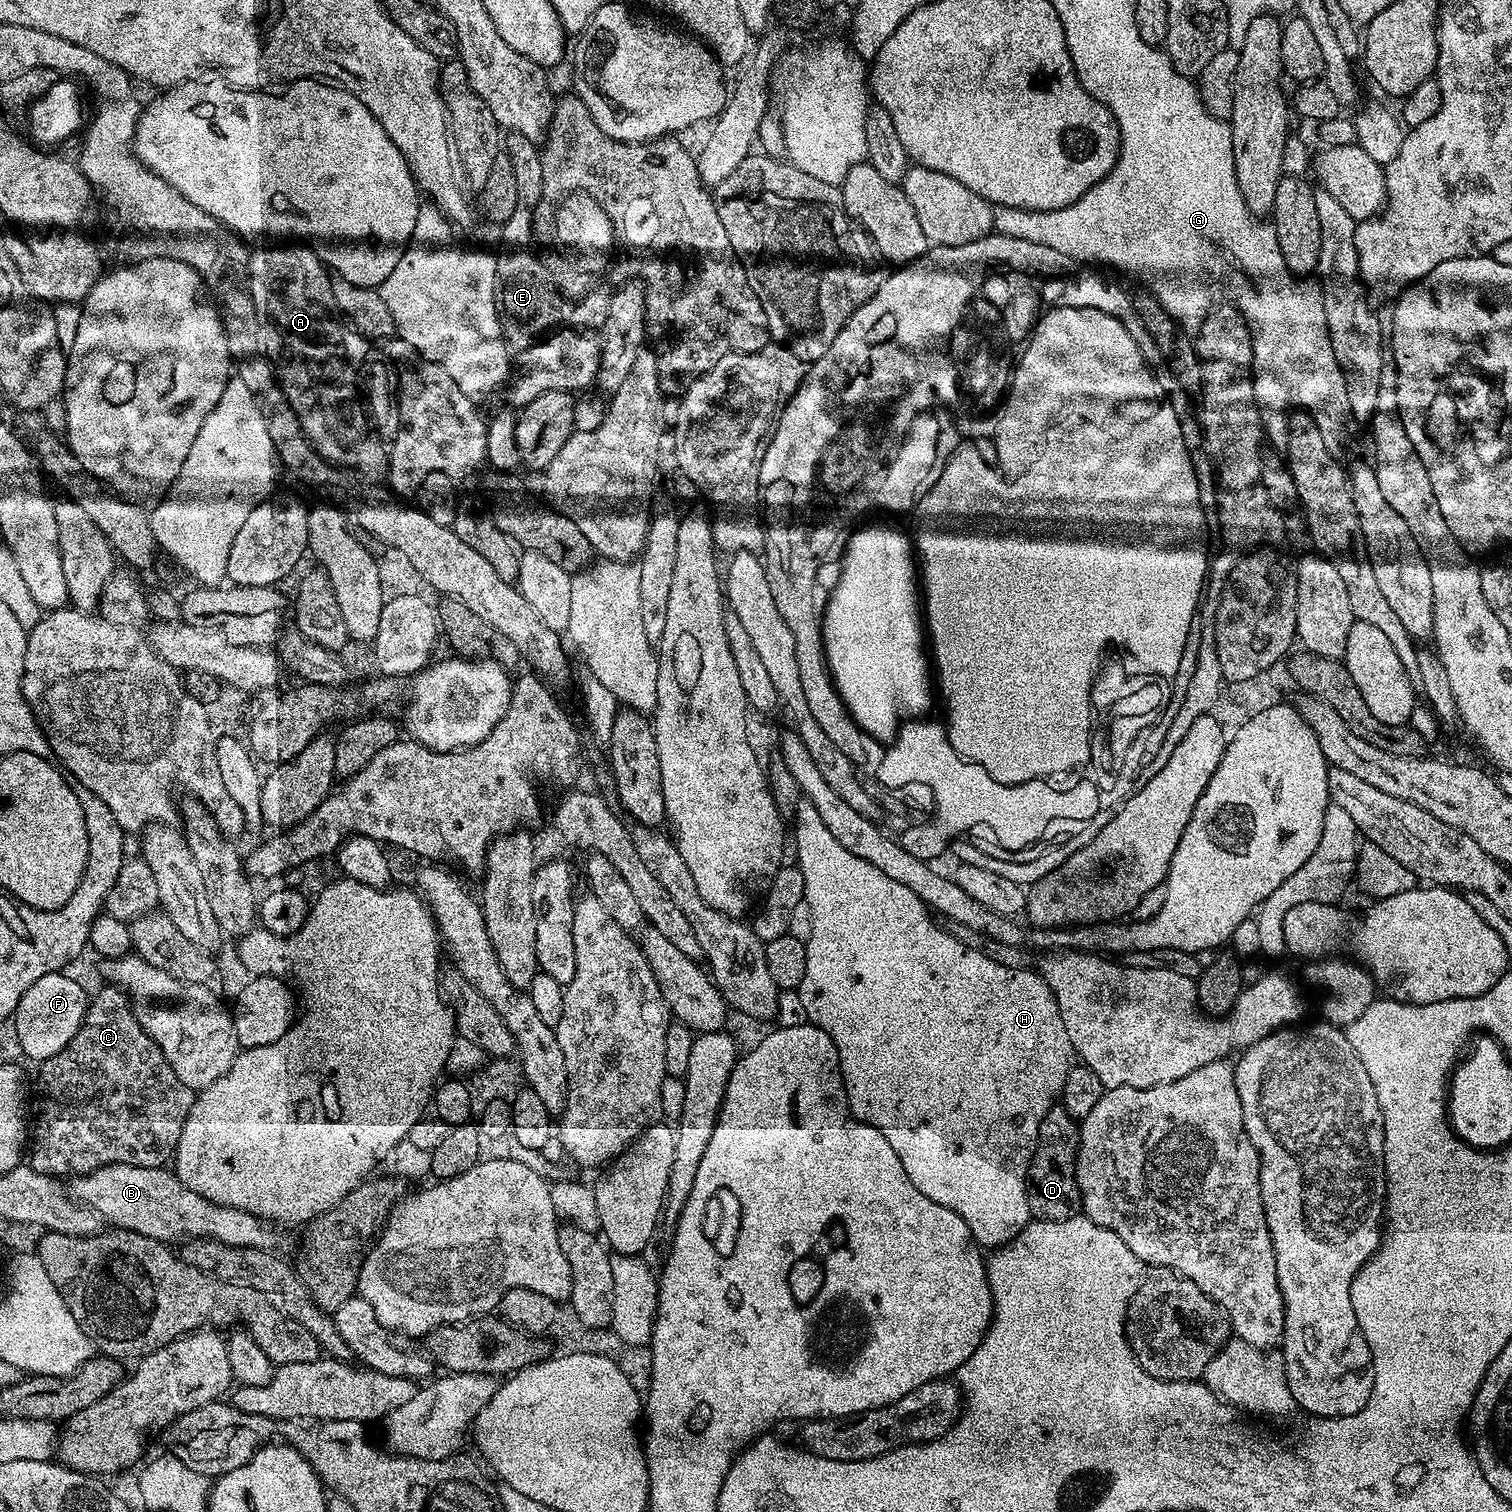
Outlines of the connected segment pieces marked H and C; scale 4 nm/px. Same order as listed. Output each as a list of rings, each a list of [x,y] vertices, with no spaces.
[[[807,802],[796,807],[796,860],[804,879],[804,904],[812,907],[812,929],[806,935],[806,978],[802,978],[798,989],[800,1004],[809,1021],[819,1024],[834,1042],[840,1059],[840,1073],[844,1079],[844,1089],[848,1099],[848,1108],[857,1120],[865,1120],[874,1126],[890,1142],[906,1178],[938,1206],[946,1206],[963,1218],[973,1240],[984,1250],[995,1250],[1008,1244],[1033,1219],[1028,1205],[1028,1167],[1038,1142],[1038,1130],[1045,1114],[1054,1107],[1062,1086],[1066,1086],[1066,1074],[1074,1066],[1074,1053],[1070,1034],[1066,1034],[1066,1022],[1058,1010],[1058,1002],[1050,986],[1039,971],[1027,972],[1029,953],[1024,948],[1006,946],[1002,942],[985,939],[984,952],[976,948],[967,948],[956,936],[951,936],[944,928],[935,924],[933,913],[924,904],[914,890],[886,878],[882,870],[870,866],[858,854],[850,854],[830,830],[818,818],[818,810]]]
[[[107,986],[97,996],[93,995],[88,1001],[88,1009],[84,1015],[82,1026],[74,1038],[61,1052],[54,1054],[48,1060],[39,1065],[40,1068],[40,1113],[35,1113],[34,1123],[30,1128],[30,1163],[35,1172],[41,1172],[43,1176],[53,1178],[75,1178],[85,1176],[88,1172],[98,1170],[107,1164],[133,1164],[143,1168],[165,1167],[175,1157],[178,1138],[182,1134],[182,1126],[188,1117],[188,1111],[194,1099],[193,1089],[184,1085],[174,1074],[170,1062],[166,1062],[164,1051],[156,1045],[154,1038],[142,1030],[142,1026],[136,1022],[136,1010],[130,1003],[129,997],[123,988]]]

